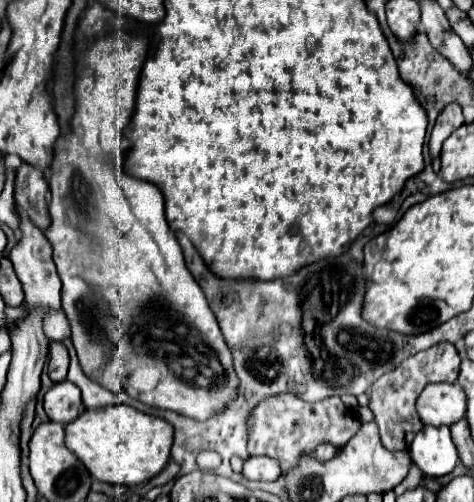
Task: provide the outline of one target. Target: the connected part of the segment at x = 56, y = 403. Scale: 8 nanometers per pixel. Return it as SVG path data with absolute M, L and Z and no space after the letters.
M69 380L53 384L51 390L45 394L45 412L53 422L69 424L81 414L81 410L81 392Z

